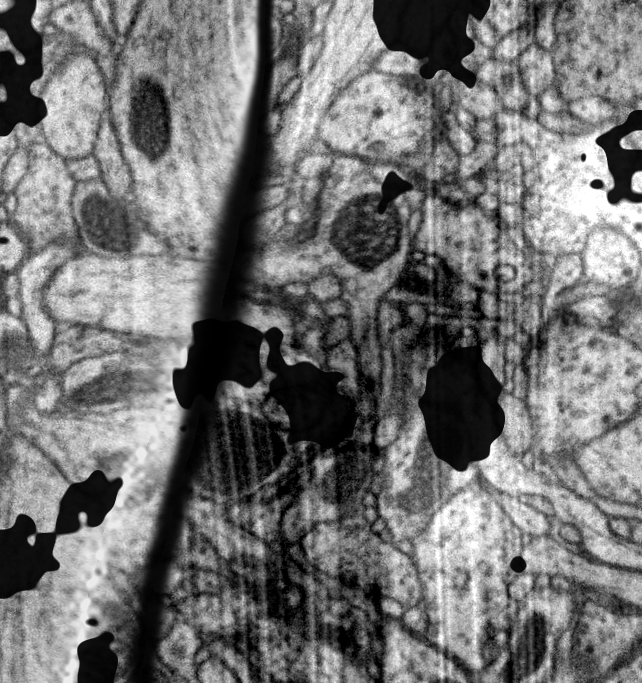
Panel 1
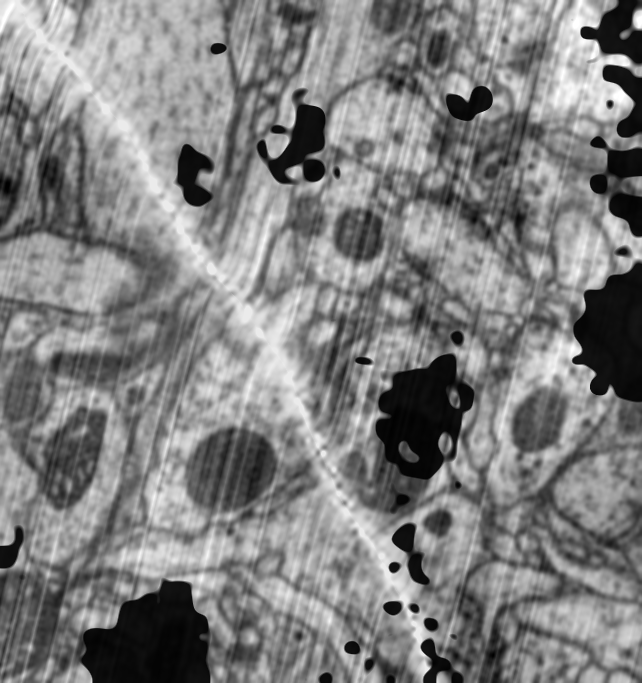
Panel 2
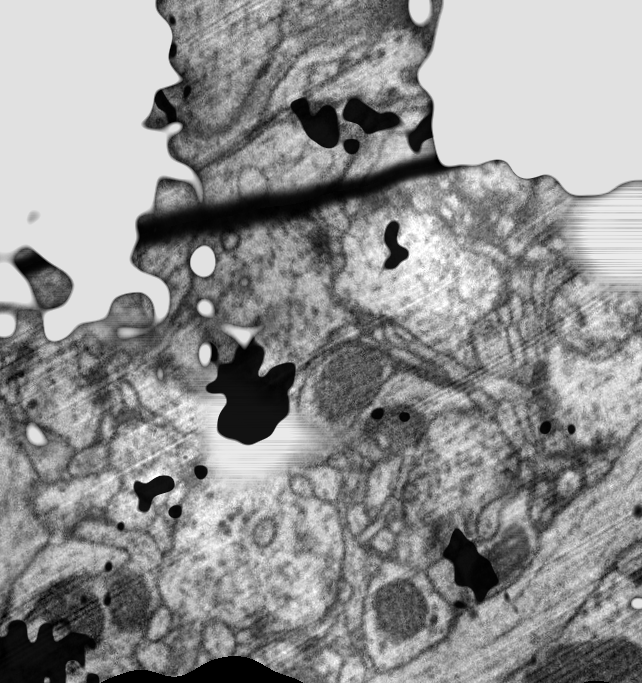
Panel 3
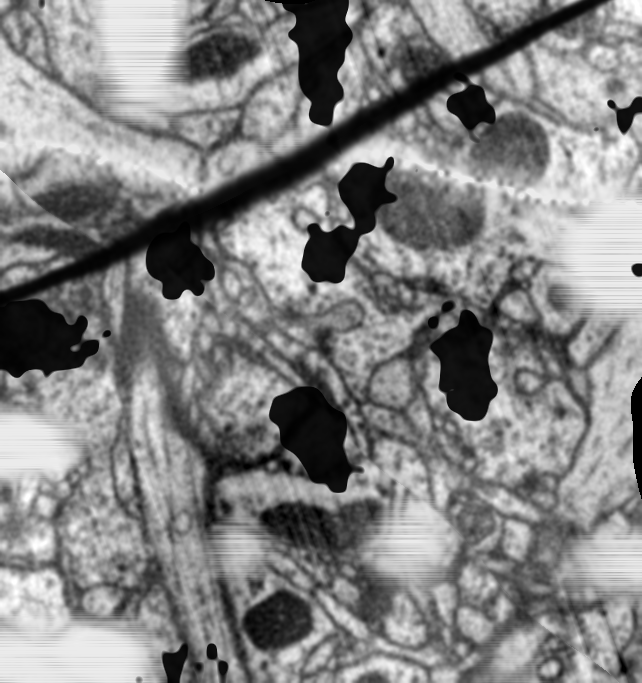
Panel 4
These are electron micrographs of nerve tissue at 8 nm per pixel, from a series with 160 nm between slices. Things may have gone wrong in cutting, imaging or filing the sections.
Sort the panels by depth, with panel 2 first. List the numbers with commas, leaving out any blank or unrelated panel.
2, 1, 3, 4

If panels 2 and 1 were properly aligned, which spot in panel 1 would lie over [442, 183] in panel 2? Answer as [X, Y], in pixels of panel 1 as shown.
[457, 180]

